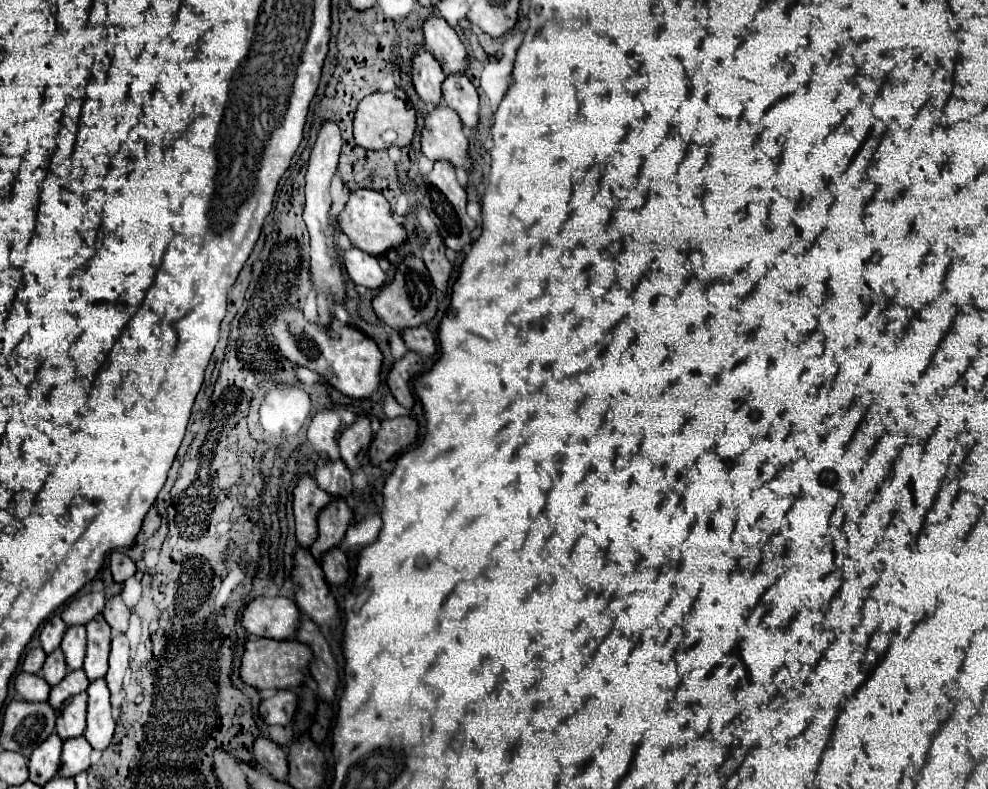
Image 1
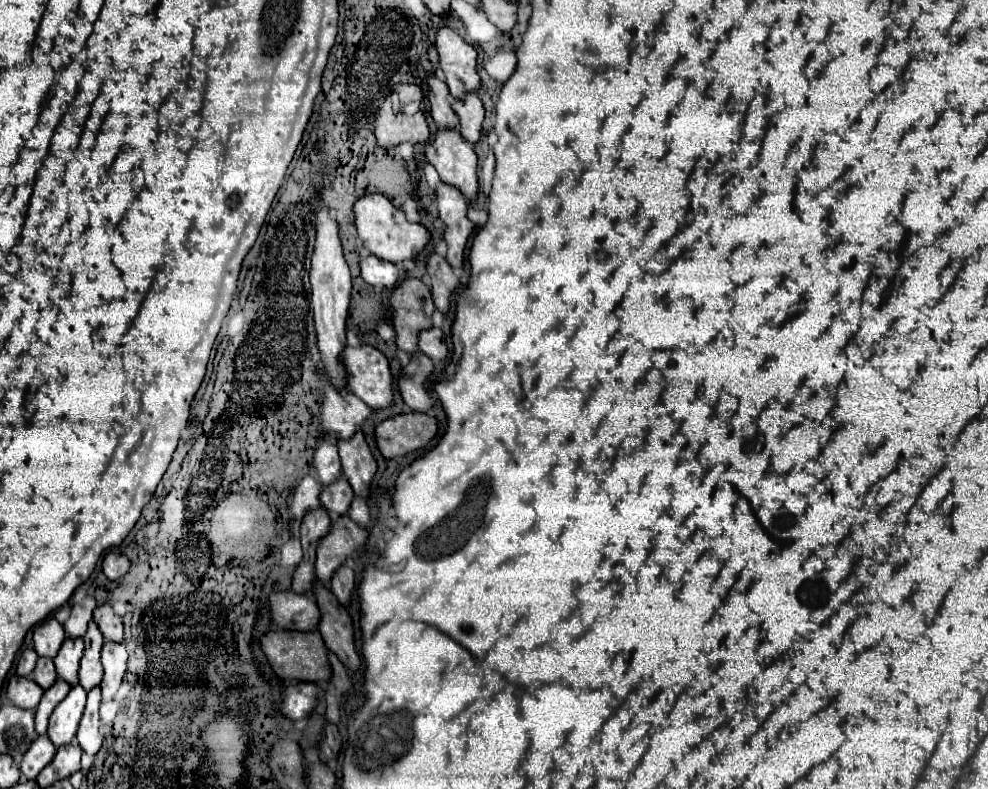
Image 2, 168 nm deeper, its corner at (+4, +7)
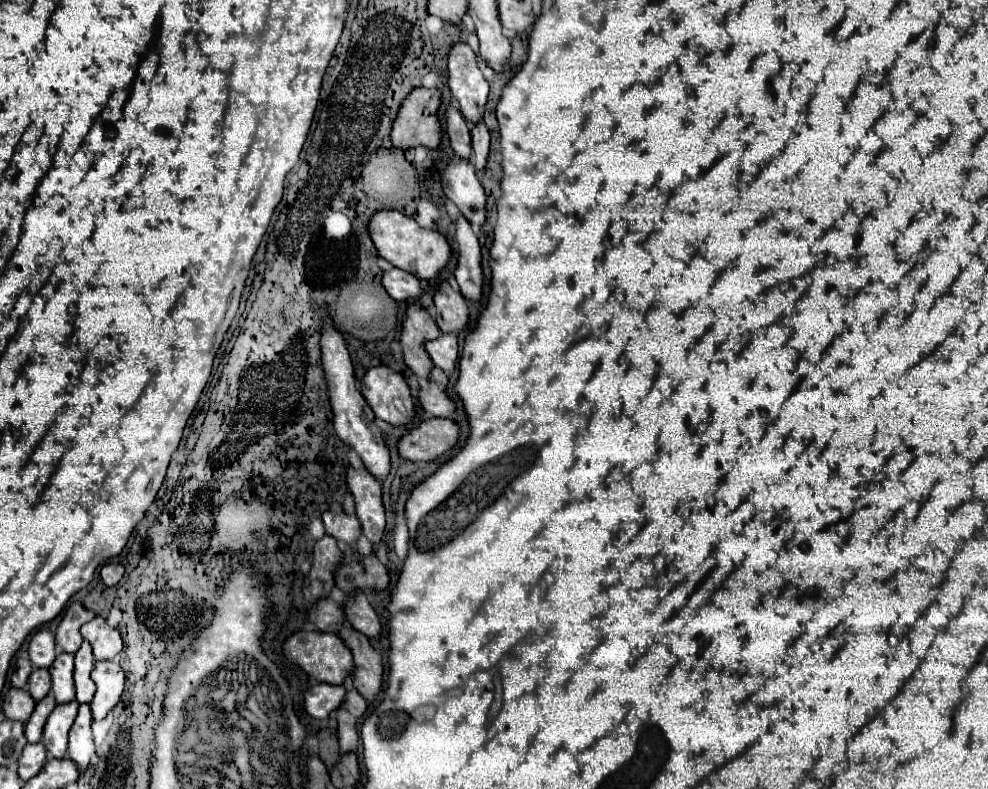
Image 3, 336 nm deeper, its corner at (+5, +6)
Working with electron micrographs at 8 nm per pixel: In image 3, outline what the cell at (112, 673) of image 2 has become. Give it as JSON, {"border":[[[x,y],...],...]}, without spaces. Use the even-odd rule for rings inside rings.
{"border":[[[95,662],[91,678],[97,686],[95,698],[91,702],[93,720],[103,720],[107,712],[119,702],[125,688],[125,674],[117,662]]]}

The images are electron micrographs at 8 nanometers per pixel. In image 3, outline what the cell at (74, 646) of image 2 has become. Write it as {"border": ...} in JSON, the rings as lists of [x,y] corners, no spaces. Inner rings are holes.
{"border":[[[61,652],[49,668],[51,674],[51,692],[57,704],[65,704],[75,700],[75,684],[73,684],[73,654]]]}

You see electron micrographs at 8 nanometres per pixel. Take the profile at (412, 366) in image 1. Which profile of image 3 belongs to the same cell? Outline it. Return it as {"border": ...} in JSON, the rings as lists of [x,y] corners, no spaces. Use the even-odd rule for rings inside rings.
{"border":[[[433,368],[429,388],[419,392],[419,404],[423,406],[425,412],[431,412],[433,416],[447,418],[449,414],[455,412],[455,404],[449,396],[449,378],[445,376],[443,370]]]}

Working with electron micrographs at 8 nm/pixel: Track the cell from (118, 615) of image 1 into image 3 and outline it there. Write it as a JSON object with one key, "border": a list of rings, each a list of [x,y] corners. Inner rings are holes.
{"border":[[[95,616],[91,622],[81,626],[79,632],[83,640],[91,644],[95,660],[113,660],[123,648],[119,632],[111,628],[101,616]]]}

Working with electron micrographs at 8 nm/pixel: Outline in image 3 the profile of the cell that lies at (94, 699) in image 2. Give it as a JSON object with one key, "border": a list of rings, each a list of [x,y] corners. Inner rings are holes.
{"border":[[[89,704],[79,706],[79,714],[71,726],[69,732],[69,758],[77,764],[77,768],[83,772],[89,766],[91,756],[95,754],[95,744],[91,738],[91,714]]]}

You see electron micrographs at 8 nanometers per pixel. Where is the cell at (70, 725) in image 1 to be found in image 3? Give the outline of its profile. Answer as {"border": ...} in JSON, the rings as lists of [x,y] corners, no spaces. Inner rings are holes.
{"border":[[[67,702],[65,706],[55,706],[49,714],[45,728],[43,728],[43,746],[47,748],[49,756],[65,758],[67,756],[67,734],[71,730],[73,718],[77,716],[79,702]]]}

